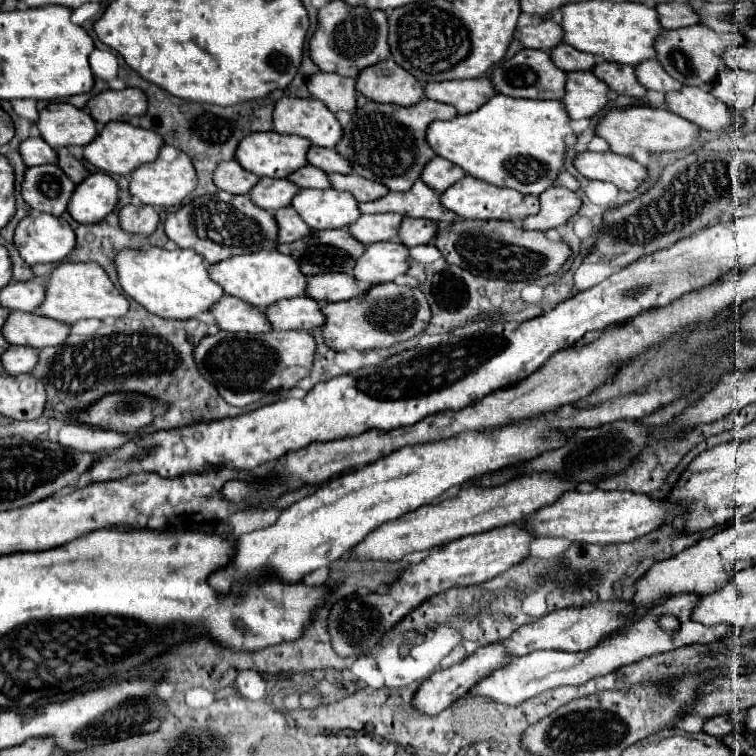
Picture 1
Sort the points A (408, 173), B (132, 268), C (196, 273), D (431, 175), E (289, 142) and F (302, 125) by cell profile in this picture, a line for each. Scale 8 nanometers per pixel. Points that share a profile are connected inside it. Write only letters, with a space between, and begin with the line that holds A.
A
B C
D
E
F

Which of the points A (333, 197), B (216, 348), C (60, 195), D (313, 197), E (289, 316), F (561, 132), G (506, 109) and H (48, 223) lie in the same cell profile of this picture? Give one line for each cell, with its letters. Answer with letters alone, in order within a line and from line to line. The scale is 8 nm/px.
A D
B
C
E
F G
H

